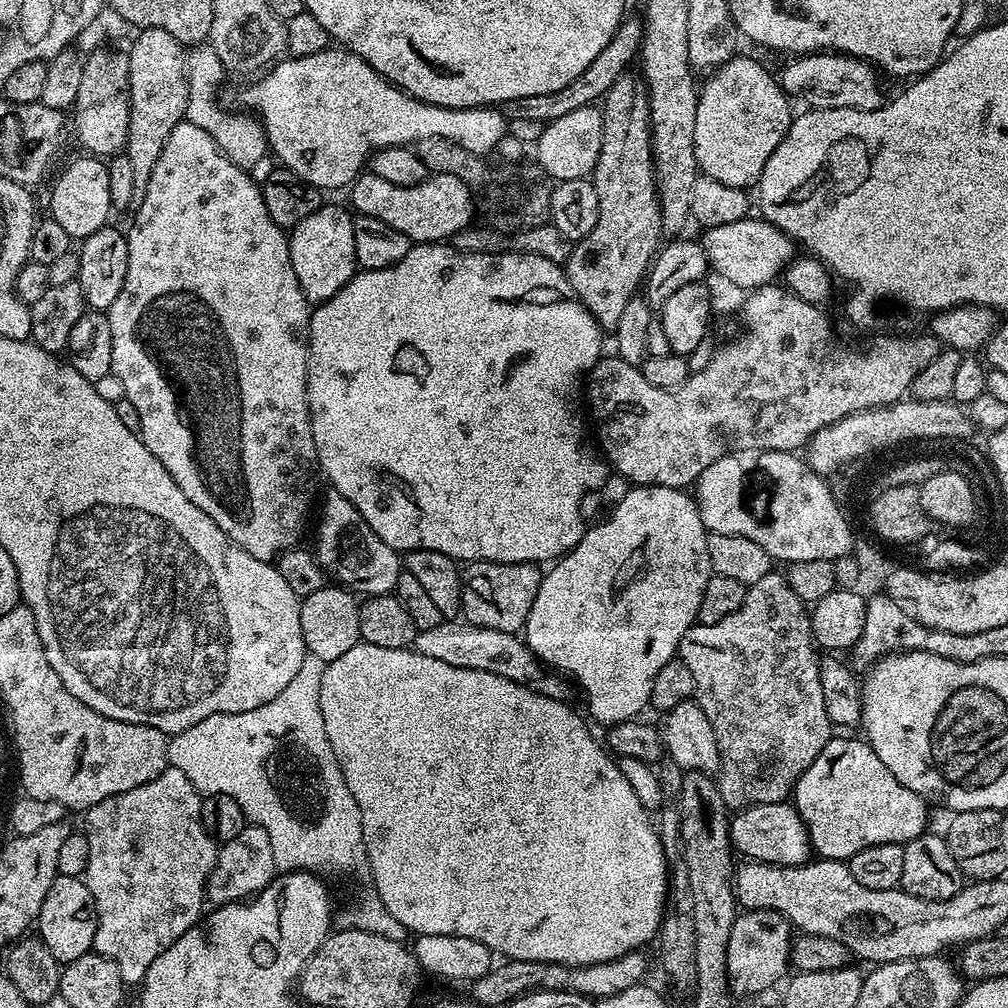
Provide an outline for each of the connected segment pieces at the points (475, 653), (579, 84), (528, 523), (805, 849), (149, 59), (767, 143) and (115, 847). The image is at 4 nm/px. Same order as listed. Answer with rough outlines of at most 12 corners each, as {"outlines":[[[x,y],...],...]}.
{"outlines":[[[471,622],[417,631],[415,651],[449,666],[566,696],[514,632]],[[625,19],[606,50],[554,94],[506,100],[507,121],[547,125],[595,105],[633,67],[644,24]],[[413,243],[311,309],[316,463],[397,552],[555,561],[600,323]],[[788,802],[754,804],[730,820],[732,847],[794,868],[814,852]],[[135,33],[128,58],[133,205],[187,114],[185,45]],[[748,56],[699,89],[694,158],[748,190],[790,130],[790,97]],[[167,767],[87,809],[125,985],[205,915],[217,841]]]}

